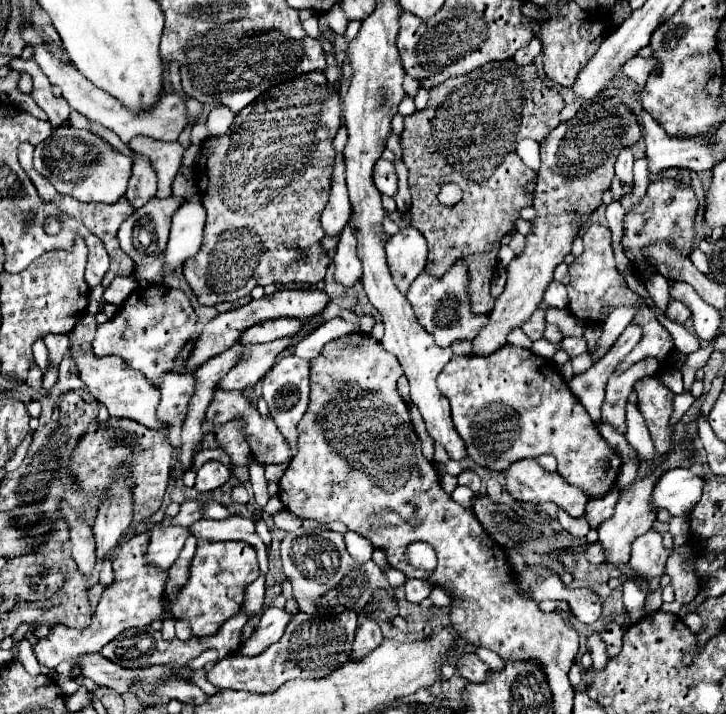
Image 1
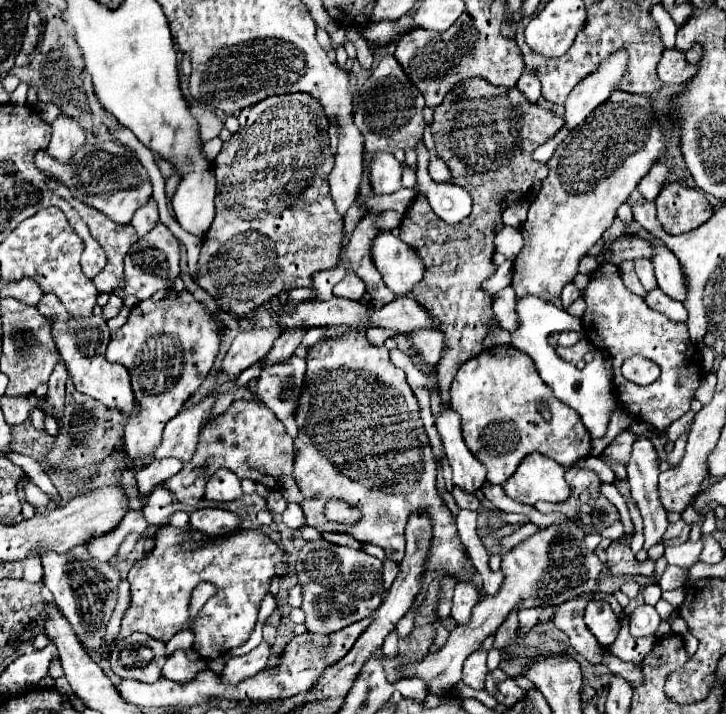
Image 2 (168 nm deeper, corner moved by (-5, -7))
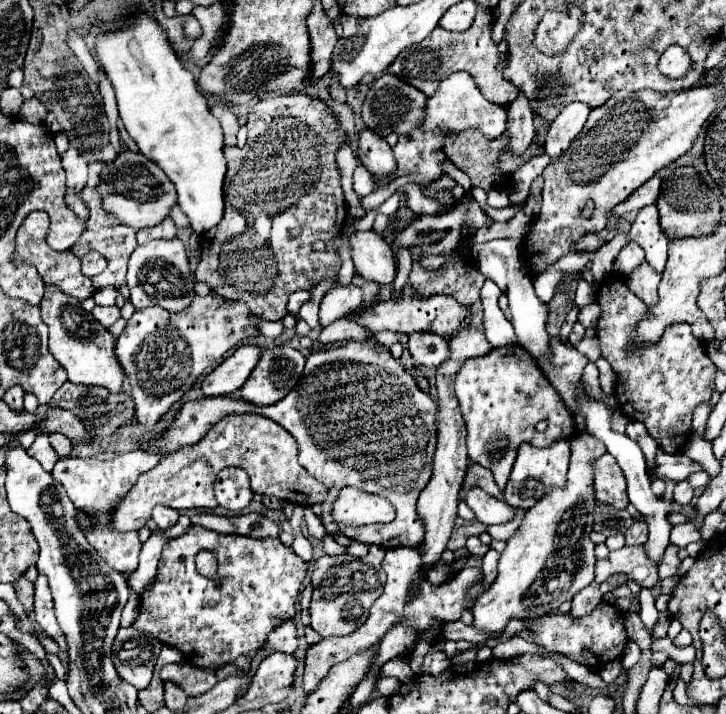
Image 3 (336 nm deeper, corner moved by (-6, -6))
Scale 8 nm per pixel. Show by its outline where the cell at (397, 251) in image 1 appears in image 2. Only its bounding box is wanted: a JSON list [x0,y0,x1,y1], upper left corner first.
[372,232,424,294]

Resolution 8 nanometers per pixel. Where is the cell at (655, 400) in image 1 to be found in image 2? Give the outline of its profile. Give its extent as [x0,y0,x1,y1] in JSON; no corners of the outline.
[582,260,702,428]

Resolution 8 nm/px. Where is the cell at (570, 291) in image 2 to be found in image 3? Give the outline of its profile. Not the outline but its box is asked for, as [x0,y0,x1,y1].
[559,305,579,341]

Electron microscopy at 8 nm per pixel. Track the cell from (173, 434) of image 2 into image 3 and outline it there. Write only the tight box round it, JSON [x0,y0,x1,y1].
[53,451,163,573]

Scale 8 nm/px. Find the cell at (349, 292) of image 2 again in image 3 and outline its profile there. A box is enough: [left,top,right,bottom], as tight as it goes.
[319,285,363,327]

